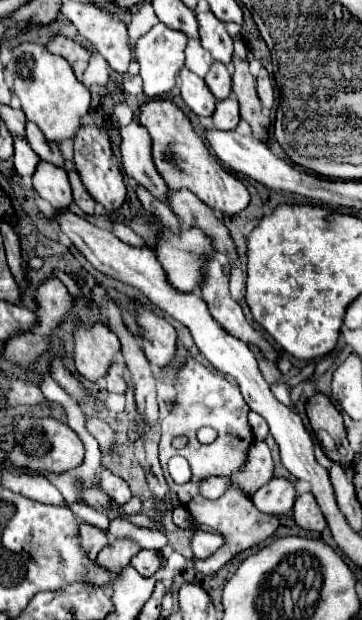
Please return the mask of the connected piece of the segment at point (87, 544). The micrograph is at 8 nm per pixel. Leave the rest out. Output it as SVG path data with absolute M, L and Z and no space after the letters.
M88 522L80 524L80 538L82 538L82 548L90 556L90 560L96 558L96 554L108 544L108 530L102 530L98 526L92 526Z

